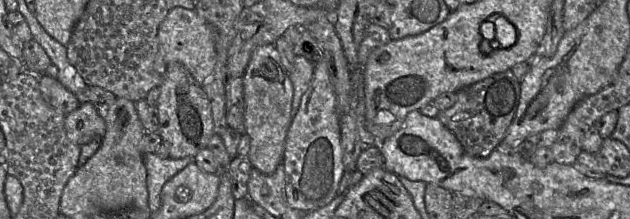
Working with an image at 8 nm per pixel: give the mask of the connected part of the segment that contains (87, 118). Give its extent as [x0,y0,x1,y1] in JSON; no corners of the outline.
[64,103,106,146]

